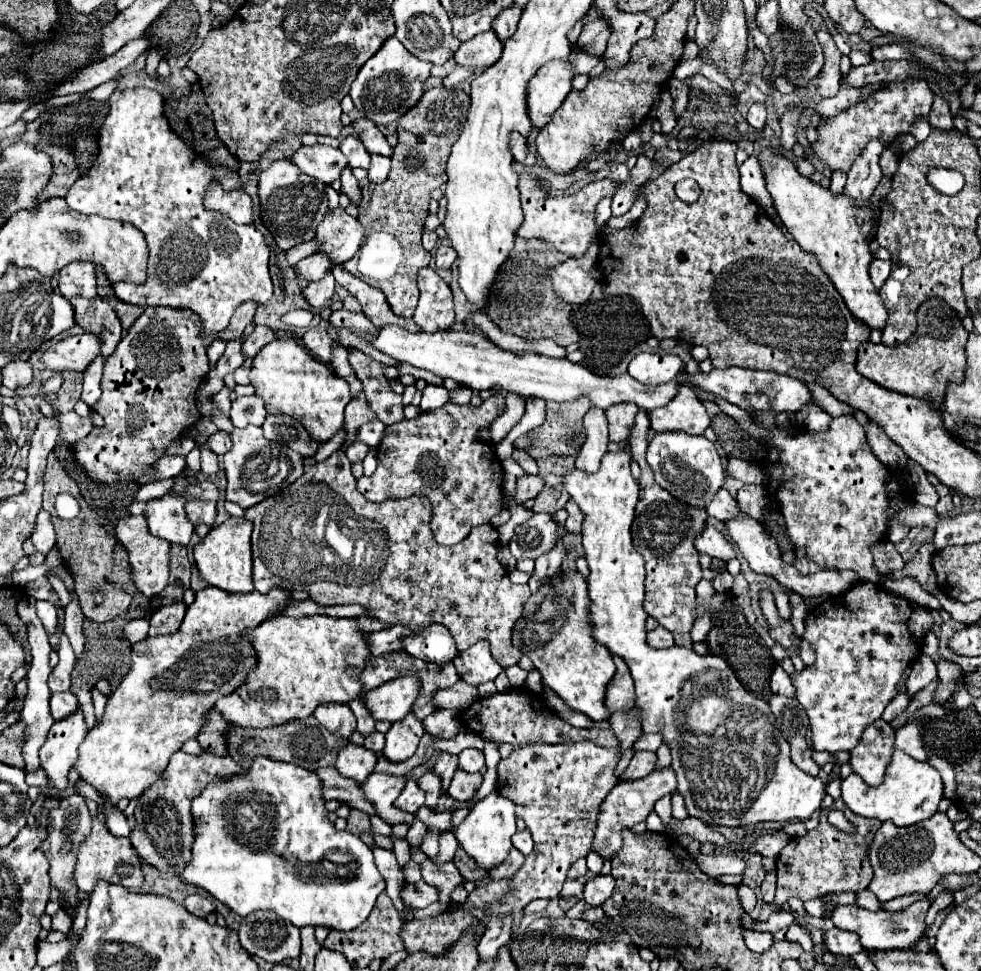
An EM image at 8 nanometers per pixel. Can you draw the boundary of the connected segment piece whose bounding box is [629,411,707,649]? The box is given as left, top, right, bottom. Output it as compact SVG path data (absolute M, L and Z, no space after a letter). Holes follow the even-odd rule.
M637 413L635 427L629 437L629 447L633 459L641 467L641 477L639 477L639 489L641 497L635 507L635 521L631 525L631 535L633 535L633 545L635 549L643 555L645 559L645 569L647 569L647 579L645 579L645 611L659 621L665 629L669 629L675 637L675 645L691 649L691 627L693 627L693 607L695 607L695 587L701 579L701 567L699 567L699 553L693 545L693 539L701 529L705 527L707 511L693 509L675 497L671 497L665 489L661 489L653 481L653 471L649 469L645 461L645 451L647 451L647 435L649 435L649 415L647 413ZM661 521L673 525L671 531L665 533L661 527Z

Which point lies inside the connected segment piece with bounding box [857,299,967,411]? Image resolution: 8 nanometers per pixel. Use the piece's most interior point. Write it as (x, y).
(934, 357)

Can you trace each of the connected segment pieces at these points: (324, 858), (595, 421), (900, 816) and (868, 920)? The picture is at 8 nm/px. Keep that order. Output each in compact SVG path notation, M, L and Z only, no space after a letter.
M255 757L245 775L217 779L195 797L193 817L197 823L193 859L181 873L181 881L205 889L241 917L257 909L269 909L295 927L323 925L337 931L351 931L369 917L375 899L385 889L373 853L361 837L347 831L337 833L333 823L327 821L321 783L313 771Z
M591 407L585 415L585 431L587 431L587 439L577 455L575 467L587 473L595 473L599 469L599 461L601 457L607 453L607 419L605 413L597 407Z
M895 751L893 753L893 761L889 761L887 769L885 769L885 779L879 783L879 785L867 785L861 777L857 775L849 775L841 781L841 797L845 801L845 805L857 813L857 815L863 815L863 817L875 817L879 821L893 821L895 825L899 827L909 827L909 825L915 825L919 821L925 821L929 817L933 817L937 813L937 807L939 807L939 801L943 799L943 781L941 781L941 775L935 767L929 765L929 761L917 761L913 759L911 755L903 753L903 751Z
M925 897L921 901L915 901L913 905L909 905L903 911L869 911L869 909L861 909L857 905L845 905L845 907L837 907L831 915L831 921L835 927L843 929L843 931L853 931L859 935L861 945L865 949L909 949L913 947L925 933L925 915L927 909L931 907L931 899Z

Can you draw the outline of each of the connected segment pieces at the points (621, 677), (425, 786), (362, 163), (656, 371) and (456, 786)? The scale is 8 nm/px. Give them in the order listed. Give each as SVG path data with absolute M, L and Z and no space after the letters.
M621 657L613 659L617 671L605 691L605 705L611 715L615 711L629 711L633 707L633 679L629 677L629 667L625 665L625 661L621 661Z
M427 771L423 777L417 779L417 785L427 795L425 807L435 813L437 811L437 805L439 805L439 797L441 797L441 781L437 781L437 775L433 771Z
M345 137L339 145L339 149L345 153L345 157L349 159L351 167L361 167L361 169L369 169L369 153L365 151L365 147L361 145L359 139L355 137Z
M639 353L629 363L629 375L643 385L661 385L661 381L669 381L669 377L675 377L681 369L681 359L669 353Z
M457 769L447 793L449 797L453 797L455 801L467 801L467 799L473 799L477 789L481 787L483 783L483 775L481 773L465 773L461 769Z

